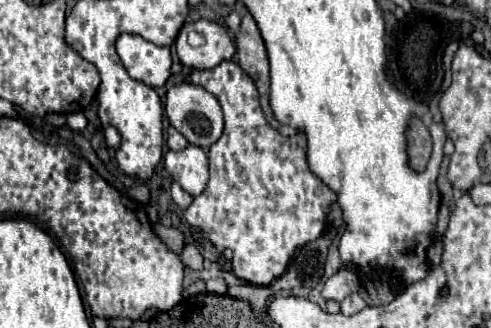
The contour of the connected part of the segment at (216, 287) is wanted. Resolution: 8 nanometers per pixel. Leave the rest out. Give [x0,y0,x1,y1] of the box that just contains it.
[206,278,228,295]

